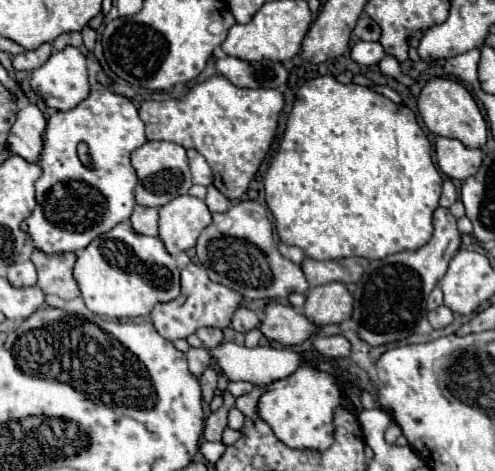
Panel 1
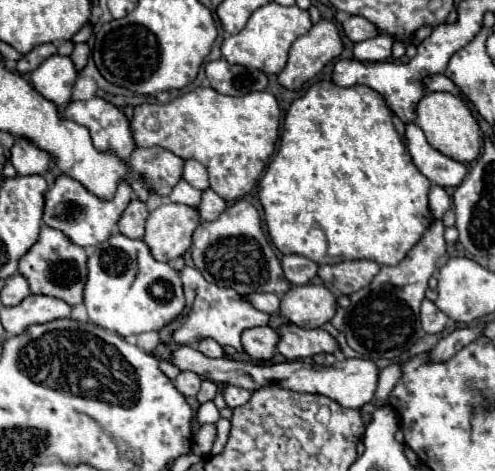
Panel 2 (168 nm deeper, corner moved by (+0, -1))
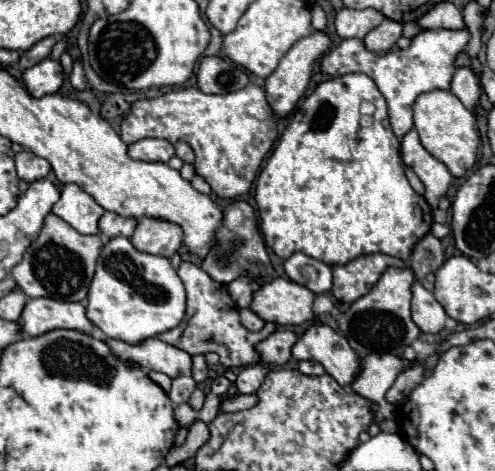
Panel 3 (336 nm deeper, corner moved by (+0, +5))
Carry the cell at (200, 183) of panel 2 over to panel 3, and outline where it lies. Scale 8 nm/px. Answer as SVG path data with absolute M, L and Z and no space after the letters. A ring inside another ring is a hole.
M182 140L174 144L174 150L176 150L176 156L182 160L182 162L188 162L188 164L194 164L194 152L188 144L184 144Z

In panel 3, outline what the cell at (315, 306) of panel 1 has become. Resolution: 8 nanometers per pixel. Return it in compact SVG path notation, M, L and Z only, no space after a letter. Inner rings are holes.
M274 278L252 294L250 310L264 322L294 326L314 318L312 302L314 294L308 288L286 278Z

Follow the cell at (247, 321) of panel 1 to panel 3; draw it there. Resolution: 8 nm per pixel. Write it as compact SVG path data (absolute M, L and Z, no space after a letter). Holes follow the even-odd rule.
M276 330L264 342L260 342L256 346L256 350L260 352L264 362L282 366L282 364L286 364L292 358L292 346L296 344L296 340L298 340L298 336L294 332L290 332L290 330Z

